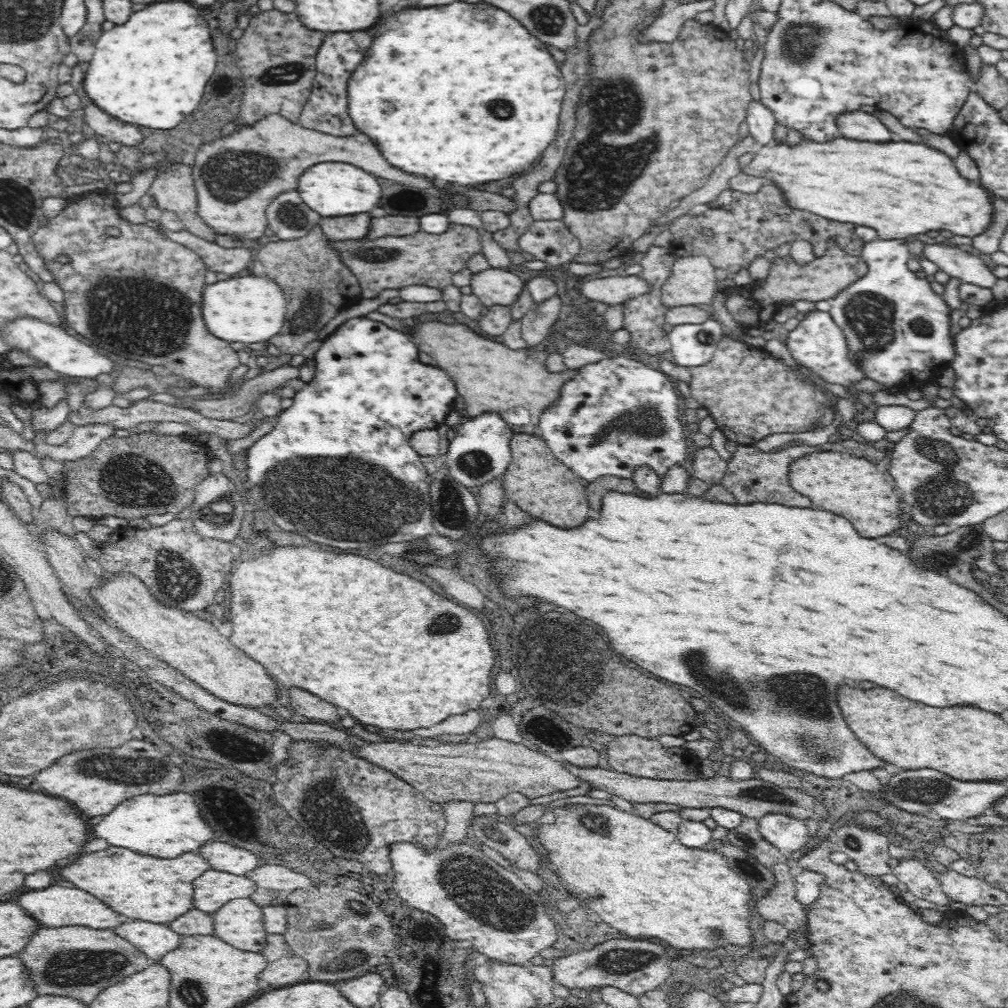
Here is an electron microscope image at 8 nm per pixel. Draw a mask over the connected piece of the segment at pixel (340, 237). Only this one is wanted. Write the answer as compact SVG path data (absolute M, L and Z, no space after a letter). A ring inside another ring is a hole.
M368 214L321 216L318 224L324 236L331 242L351 242L354 238L362 238L362 234L366 234Z

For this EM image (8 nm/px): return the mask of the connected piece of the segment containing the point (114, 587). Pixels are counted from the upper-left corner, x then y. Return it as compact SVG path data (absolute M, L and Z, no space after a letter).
M130 576L114 577L102 582L100 588L93 590L93 595L114 625L137 645L190 678L207 693L247 709L276 706L280 690L275 678L269 675L265 666L228 643L228 637L220 635L210 621L199 619L191 612L159 605L146 592L142 583Z

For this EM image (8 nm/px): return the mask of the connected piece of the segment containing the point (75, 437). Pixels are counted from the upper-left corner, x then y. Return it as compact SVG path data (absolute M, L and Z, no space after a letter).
M86 424L75 426L70 438L60 446L48 443L40 444L34 437L34 448L28 453L36 460L54 460L54 462L74 462L78 459L90 456L96 450L96 446L102 441L111 438L116 428L110 424Z

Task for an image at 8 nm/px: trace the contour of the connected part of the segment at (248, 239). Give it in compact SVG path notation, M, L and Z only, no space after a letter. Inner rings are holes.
M266 114L250 126L218 136L216 140L192 151L195 216L215 234L228 234L248 245L258 245L264 240L267 206L279 194L294 190L300 174L308 166L321 162L350 162L370 174L404 186L436 190L446 198L462 198L462 188L454 182L438 186L434 178L422 178L392 166L386 162L376 144L368 142L366 134L326 134L294 123L280 114Z

